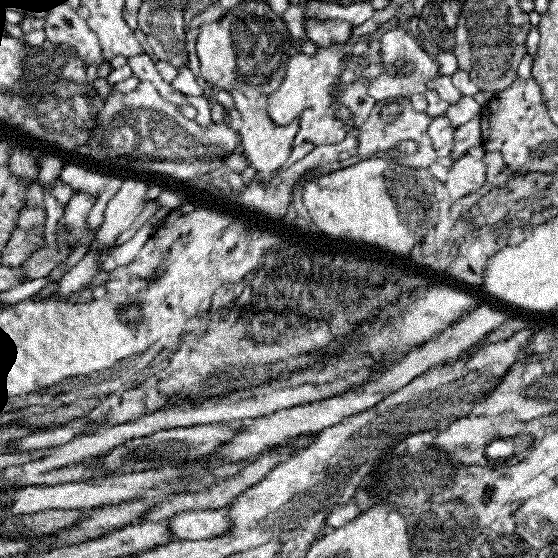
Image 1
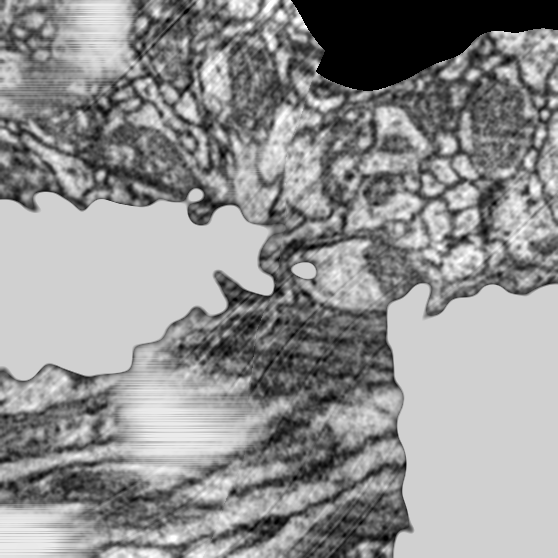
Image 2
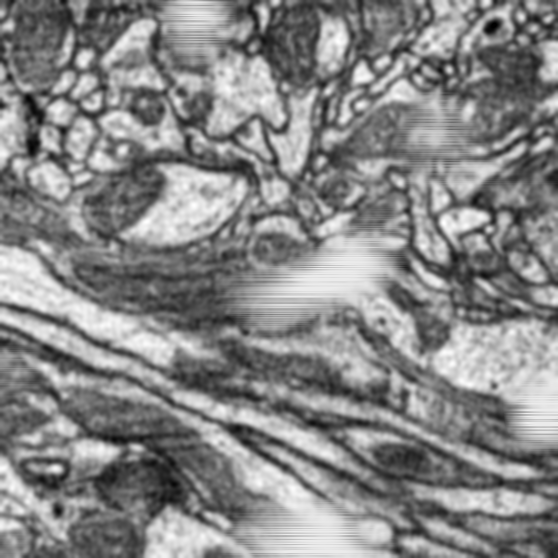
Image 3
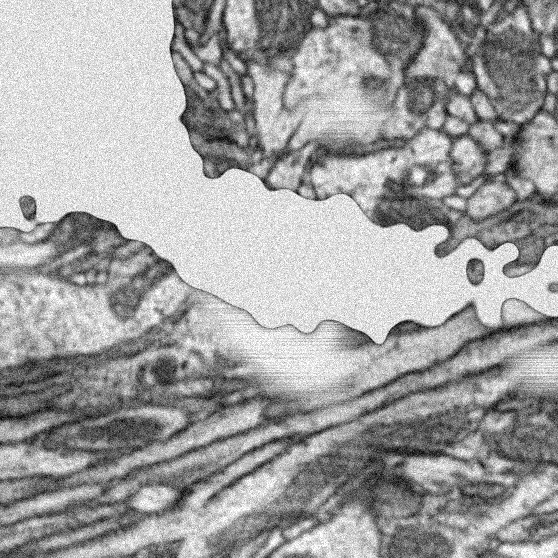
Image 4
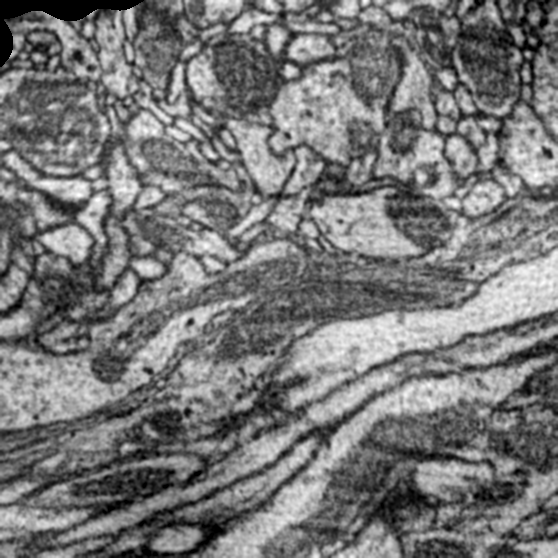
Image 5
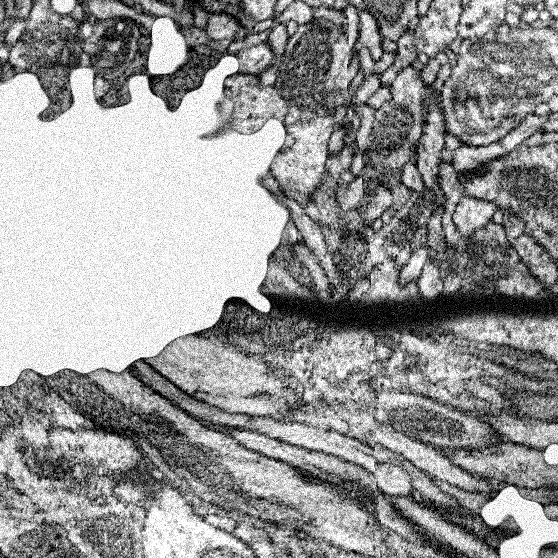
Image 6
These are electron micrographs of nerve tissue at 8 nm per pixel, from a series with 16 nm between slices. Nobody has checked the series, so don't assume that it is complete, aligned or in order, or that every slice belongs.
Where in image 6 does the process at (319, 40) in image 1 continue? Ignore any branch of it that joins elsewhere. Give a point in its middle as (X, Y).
(255, 59)

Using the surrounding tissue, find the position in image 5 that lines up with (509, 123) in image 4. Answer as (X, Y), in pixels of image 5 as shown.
(490, 119)

